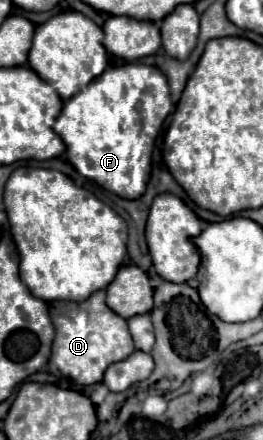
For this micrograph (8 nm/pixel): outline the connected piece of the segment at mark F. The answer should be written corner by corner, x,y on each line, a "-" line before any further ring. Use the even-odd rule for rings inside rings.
123,63
107,67
101,77
93,79
93,83
85,87
85,91
67,99
53,131
65,141
67,160
79,171
79,175
99,183
103,189
123,199
139,199
145,193
151,175
151,153
156,147
164,147
166,129
163,125
175,107
176,101
171,99
167,77
157,67
145,63
-
143,95
147,95
149,101
145,101

